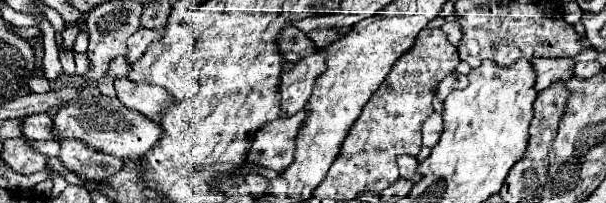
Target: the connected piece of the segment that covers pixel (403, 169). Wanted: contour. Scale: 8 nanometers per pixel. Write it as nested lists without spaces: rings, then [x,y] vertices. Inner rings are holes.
[[[403,155],[397,159],[397,165],[399,165],[399,173],[403,179],[411,179],[411,181],[419,181],[421,175],[417,173],[417,165],[419,161],[411,155]]]

